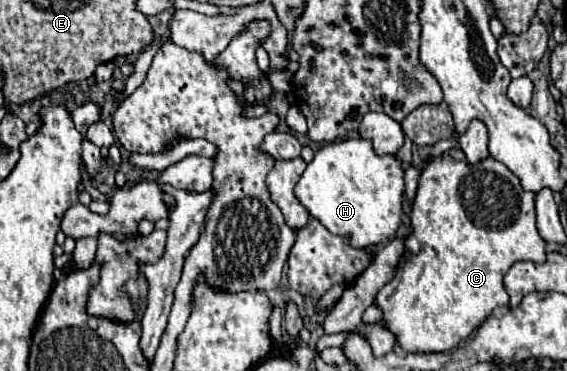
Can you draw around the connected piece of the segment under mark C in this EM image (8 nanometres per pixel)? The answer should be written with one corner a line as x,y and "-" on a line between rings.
453,147
453,155
451,153
443,153
439,157
433,157
429,161
425,161
425,167
419,175
419,185
417,185
417,195
415,195
415,203
413,203
413,211
411,211
411,233
405,241
407,253
403,255
403,259
399,261
399,269
397,275
391,283
383,285
375,297
375,305
379,305
383,309
383,323
385,327
395,333
397,343
409,351
409,353
445,353
455,349
463,339
467,339
473,329
477,329
497,307
505,307
509,303
509,295
503,289
503,277
509,271
509,267
517,261
533,261
533,263
543,263
545,261
545,241
541,239
537,227
535,227
535,195
531,191
525,191
519,183
519,179
497,159
487,157
475,165
469,165
465,161
465,155
461,149

